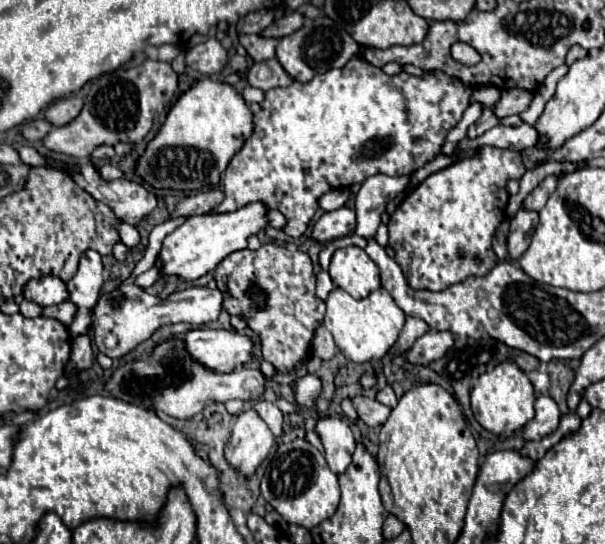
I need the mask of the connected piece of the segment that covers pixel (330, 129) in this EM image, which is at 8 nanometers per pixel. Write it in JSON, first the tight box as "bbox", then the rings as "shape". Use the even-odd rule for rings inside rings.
{"bbox":[214,56,470,238],"shape":[[[362,56],[350,58],[344,68],[316,74],[310,82],[294,80],[286,88],[272,88],[266,92],[264,102],[250,104],[254,132],[228,164],[224,172],[226,198],[214,208],[214,212],[232,212],[250,202],[262,200],[268,208],[276,208],[288,218],[284,232],[298,238],[306,232],[322,194],[336,188],[350,188],[374,174],[410,174],[438,156],[446,134],[460,122],[468,108],[470,94],[470,86],[458,82],[458,78],[442,74],[442,70],[428,70],[422,76],[410,76],[404,72],[388,76],[380,68],[370,66]]]}

